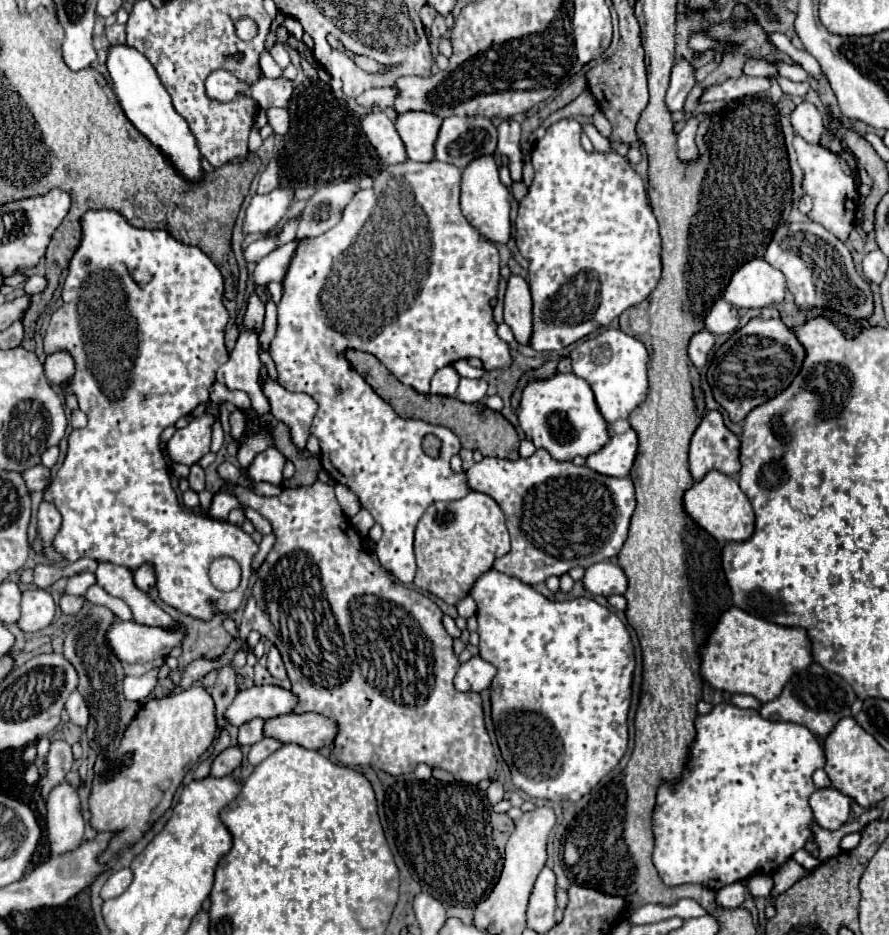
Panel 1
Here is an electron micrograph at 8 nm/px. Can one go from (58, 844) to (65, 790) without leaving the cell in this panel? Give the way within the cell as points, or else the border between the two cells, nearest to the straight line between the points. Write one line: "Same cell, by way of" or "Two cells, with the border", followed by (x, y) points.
Same cell, by way of (57, 797)

